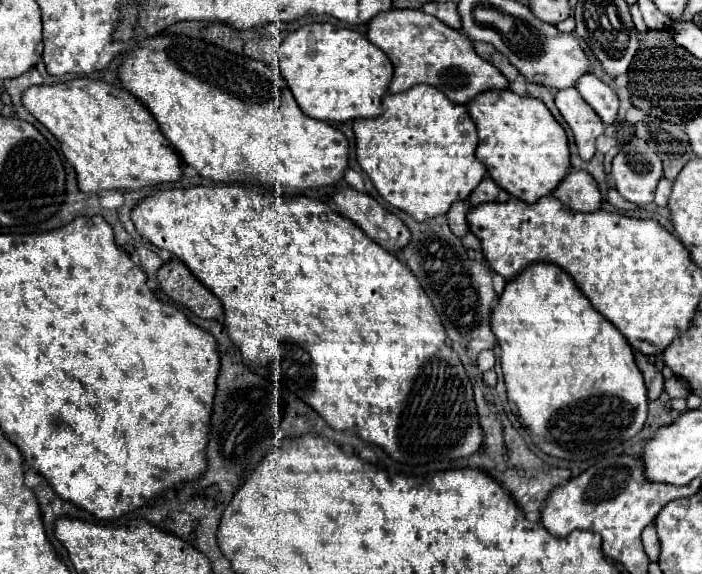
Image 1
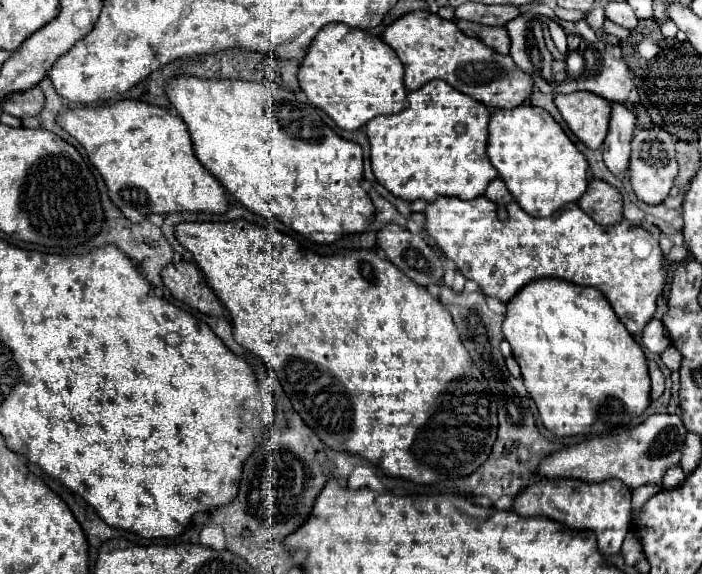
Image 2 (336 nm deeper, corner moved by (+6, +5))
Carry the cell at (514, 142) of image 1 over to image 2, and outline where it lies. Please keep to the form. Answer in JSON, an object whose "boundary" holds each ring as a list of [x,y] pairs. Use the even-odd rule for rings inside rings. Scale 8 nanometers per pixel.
{"boundary":[[[530,103],[516,109],[496,109],[490,117],[490,135],[488,135],[488,157],[496,167],[500,179],[506,183],[512,197],[522,205],[522,209],[534,217],[550,217],[564,203],[576,203],[588,187],[588,161],[562,131],[562,127],[552,119],[542,107]]]}

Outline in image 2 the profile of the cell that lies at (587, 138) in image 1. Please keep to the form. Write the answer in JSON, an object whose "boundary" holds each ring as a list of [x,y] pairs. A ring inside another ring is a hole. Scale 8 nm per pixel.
{"boundary":[[[578,91],[558,95],[556,107],[570,131],[590,149],[598,149],[606,139],[610,121],[610,103],[594,93]]]}

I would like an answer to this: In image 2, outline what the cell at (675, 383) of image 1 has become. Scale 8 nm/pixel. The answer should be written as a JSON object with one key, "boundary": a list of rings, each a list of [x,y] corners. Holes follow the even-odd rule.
{"boundary":[[[652,319],[648,323],[648,327],[642,331],[642,343],[652,351],[652,353],[662,353],[668,345],[670,345],[670,339],[666,335],[666,327],[662,325],[660,319]]]}

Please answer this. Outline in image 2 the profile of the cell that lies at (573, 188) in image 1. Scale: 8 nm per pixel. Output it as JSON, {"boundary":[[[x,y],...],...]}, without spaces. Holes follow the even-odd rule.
{"boundary":[[[592,179],[586,193],[580,197],[578,205],[600,225],[614,225],[624,219],[622,215],[622,195],[616,187],[606,181]]]}

